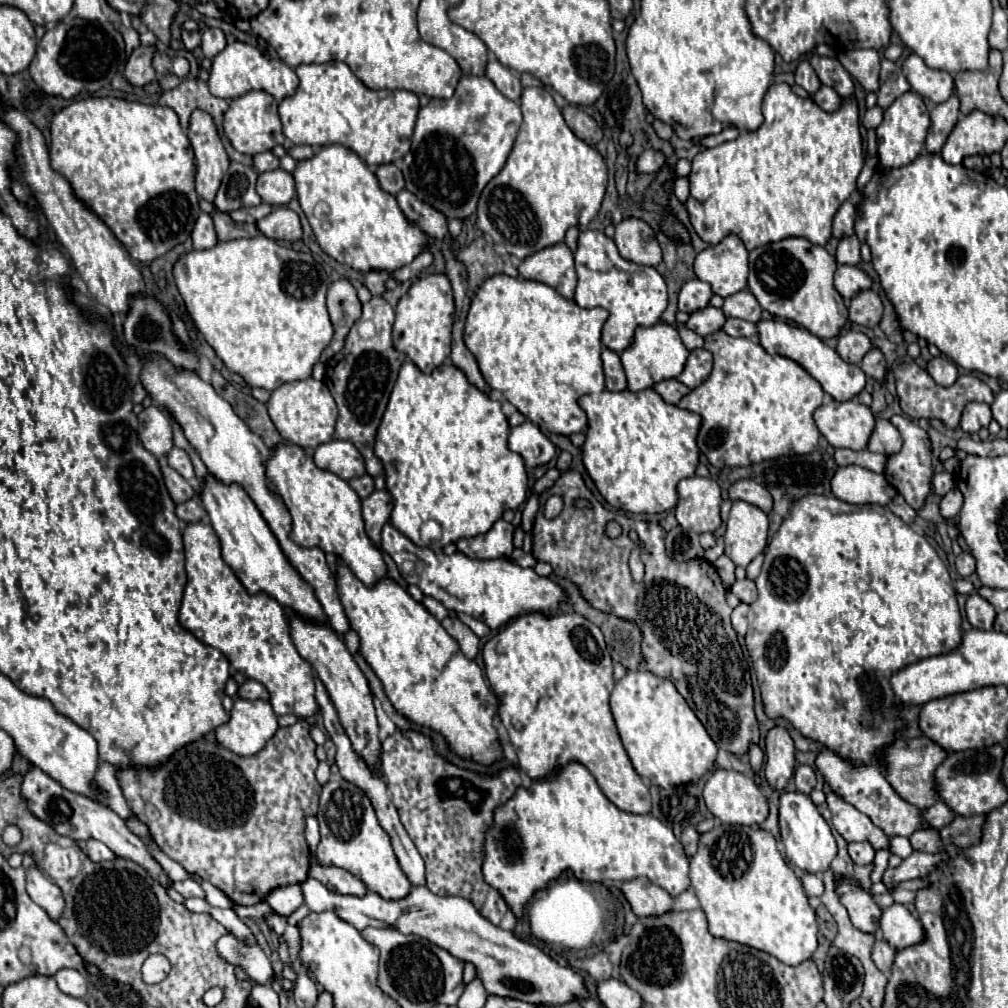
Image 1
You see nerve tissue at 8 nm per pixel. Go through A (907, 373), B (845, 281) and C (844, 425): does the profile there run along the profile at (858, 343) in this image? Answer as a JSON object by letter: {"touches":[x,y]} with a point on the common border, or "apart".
{"A":"apart","B":"apart","C":"apart"}

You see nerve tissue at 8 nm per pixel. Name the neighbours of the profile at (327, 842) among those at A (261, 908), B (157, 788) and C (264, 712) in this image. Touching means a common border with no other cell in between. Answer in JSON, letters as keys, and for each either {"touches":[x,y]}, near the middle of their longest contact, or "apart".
{"A":"apart","B":{"touches":[318,799]},"C":"apart"}

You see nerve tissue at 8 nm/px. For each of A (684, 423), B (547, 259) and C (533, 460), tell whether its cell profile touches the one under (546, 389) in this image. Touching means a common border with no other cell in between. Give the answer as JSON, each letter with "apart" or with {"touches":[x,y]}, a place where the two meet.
{"A":{"touches":[583,409]},"B":{"touches":[547,285]},"C":{"touches":[536,425]}}

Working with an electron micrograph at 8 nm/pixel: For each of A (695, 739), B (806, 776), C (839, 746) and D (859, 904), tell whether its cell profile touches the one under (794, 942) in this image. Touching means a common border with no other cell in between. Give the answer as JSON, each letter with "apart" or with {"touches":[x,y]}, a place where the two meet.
{"A":"apart","B":"apart","C":"apart","D":"apart"}

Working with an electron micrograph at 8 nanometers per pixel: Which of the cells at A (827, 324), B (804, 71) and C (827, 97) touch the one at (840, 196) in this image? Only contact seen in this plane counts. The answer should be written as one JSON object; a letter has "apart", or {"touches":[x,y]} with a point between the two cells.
{"A":{"touches":[789,237]},"B":{"touches":[818,75]},"C":{"touches":[821,107]}}

